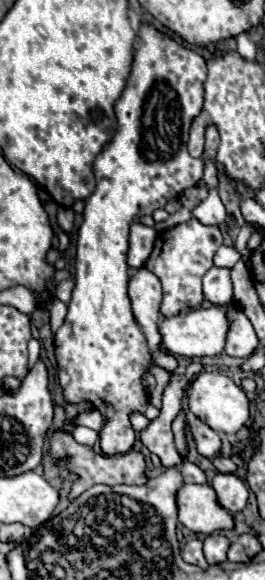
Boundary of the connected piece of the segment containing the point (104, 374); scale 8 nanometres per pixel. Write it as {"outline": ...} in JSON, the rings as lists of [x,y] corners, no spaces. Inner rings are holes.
{"outline":[[[144,23],[138,31],[138,51],[134,55],[134,63],[132,63],[132,71],[130,71],[130,77],[126,81],[126,89],[122,93],[122,97],[118,99],[116,103],[116,119],[118,119],[118,129],[112,137],[112,141],[106,145],[106,149],[96,157],[94,161],[94,171],[96,171],[96,191],[86,199],[86,207],[84,207],[84,223],[80,225],[78,229],[78,251],[76,251],[76,287],[74,287],[74,293],[72,293],[72,299],[68,303],[68,315],[66,315],[66,321],[64,325],[52,335],[52,341],[54,341],[54,347],[56,347],[56,365],[58,365],[58,383],[62,387],[62,395],[68,403],[72,405],[78,405],[82,401],[86,401],[88,405],[92,405],[96,411],[100,411],[106,421],[98,433],[100,437],[100,447],[102,447],[102,453],[104,455],[122,455],[122,453],[128,453],[134,449],[136,445],[136,431],[132,429],[130,425],[130,415],[132,413],[144,413],[146,407],[150,405],[148,403],[148,391],[144,389],[142,385],[142,377],[146,373],[146,369],[150,369],[152,365],[152,359],[150,359],[150,351],[146,347],[146,337],[144,333],[140,331],[140,327],[136,325],[134,321],[134,315],[132,315],[132,307],[130,307],[130,299],[128,299],[128,265],[126,265],[126,253],[128,253],[128,233],[130,233],[130,223],[134,217],[142,217],[142,215],[152,215],[156,209],[164,207],[168,203],[170,197],[178,197],[184,189],[188,187],[194,187],[200,179],[202,179],[202,171],[204,171],[204,163],[206,159],[210,159],[210,155],[216,155],[218,151],[218,143],[220,143],[220,137],[218,137],[218,129],[214,125],[208,125],[206,127],[206,145],[204,145],[204,153],[202,157],[194,159],[190,157],[188,149],[186,149],[186,143],[188,143],[188,129],[190,129],[190,121],[200,115],[202,107],[204,107],[204,79],[206,79],[206,61],[202,55],[186,49],[186,47],[180,47],[176,41],[168,39],[166,35],[162,35],[160,31],[156,31],[152,25]]]}

